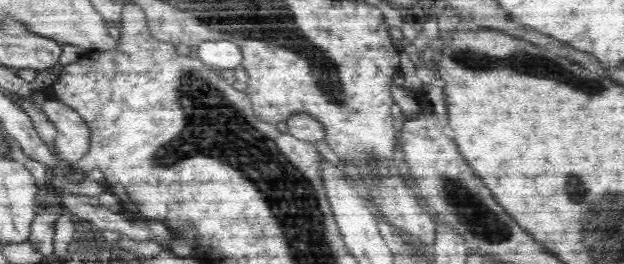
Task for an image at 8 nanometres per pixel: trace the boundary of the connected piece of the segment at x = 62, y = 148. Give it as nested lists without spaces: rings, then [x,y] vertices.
[[[58,98],[46,99],[42,107],[57,128],[53,151],[59,160],[73,167],[88,152],[91,130],[74,109],[64,106]]]

